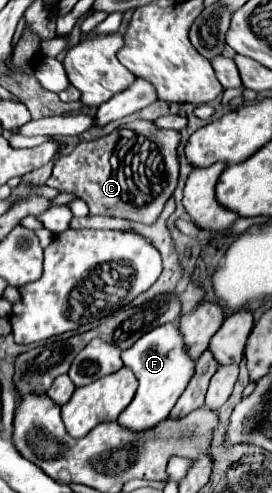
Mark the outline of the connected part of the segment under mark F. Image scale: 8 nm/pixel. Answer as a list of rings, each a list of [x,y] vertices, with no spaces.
[[[164,324],[150,332],[146,332],[140,340],[134,342],[128,350],[122,352],[122,362],[134,372],[138,378],[138,390],[134,400],[124,408],[124,412],[118,416],[118,424],[122,428],[128,428],[132,432],[146,432],[156,428],[162,420],[168,418],[170,410],[174,408],[176,400],[184,392],[186,384],[192,378],[194,362],[188,358],[184,350],[184,342],[180,338],[176,324]]]

